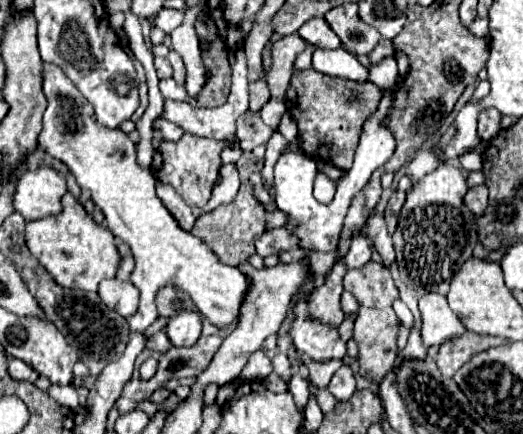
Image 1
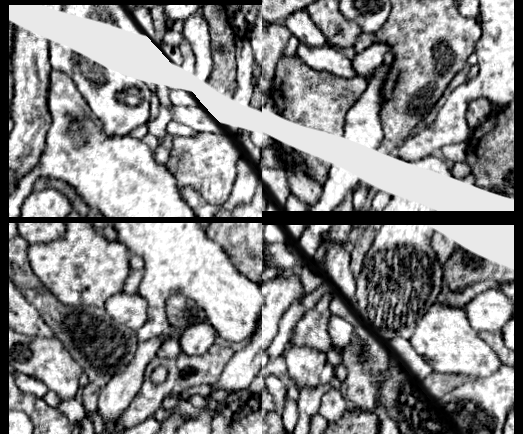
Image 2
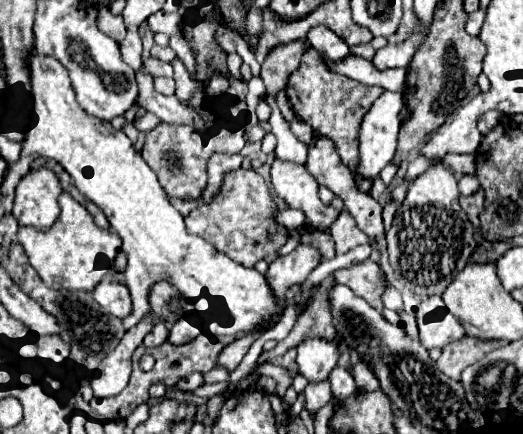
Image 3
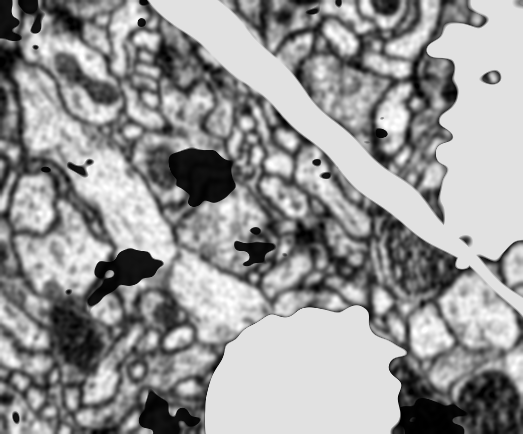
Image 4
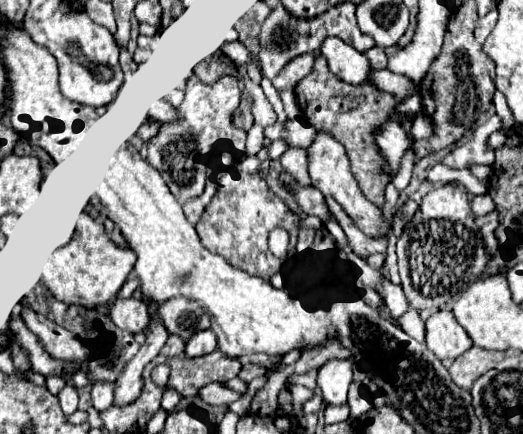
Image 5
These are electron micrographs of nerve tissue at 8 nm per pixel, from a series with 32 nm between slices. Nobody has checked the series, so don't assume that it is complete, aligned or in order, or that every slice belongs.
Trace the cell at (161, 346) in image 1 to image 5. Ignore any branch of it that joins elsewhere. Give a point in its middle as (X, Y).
(175, 347)

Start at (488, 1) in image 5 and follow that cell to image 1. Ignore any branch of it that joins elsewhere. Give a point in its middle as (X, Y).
(468, 10)

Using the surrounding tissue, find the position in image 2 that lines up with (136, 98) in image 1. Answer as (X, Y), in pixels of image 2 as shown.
(148, 108)

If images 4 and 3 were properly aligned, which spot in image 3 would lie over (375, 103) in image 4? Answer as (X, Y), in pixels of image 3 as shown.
(365, 113)

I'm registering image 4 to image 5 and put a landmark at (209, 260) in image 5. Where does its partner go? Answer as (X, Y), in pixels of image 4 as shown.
(185, 257)

